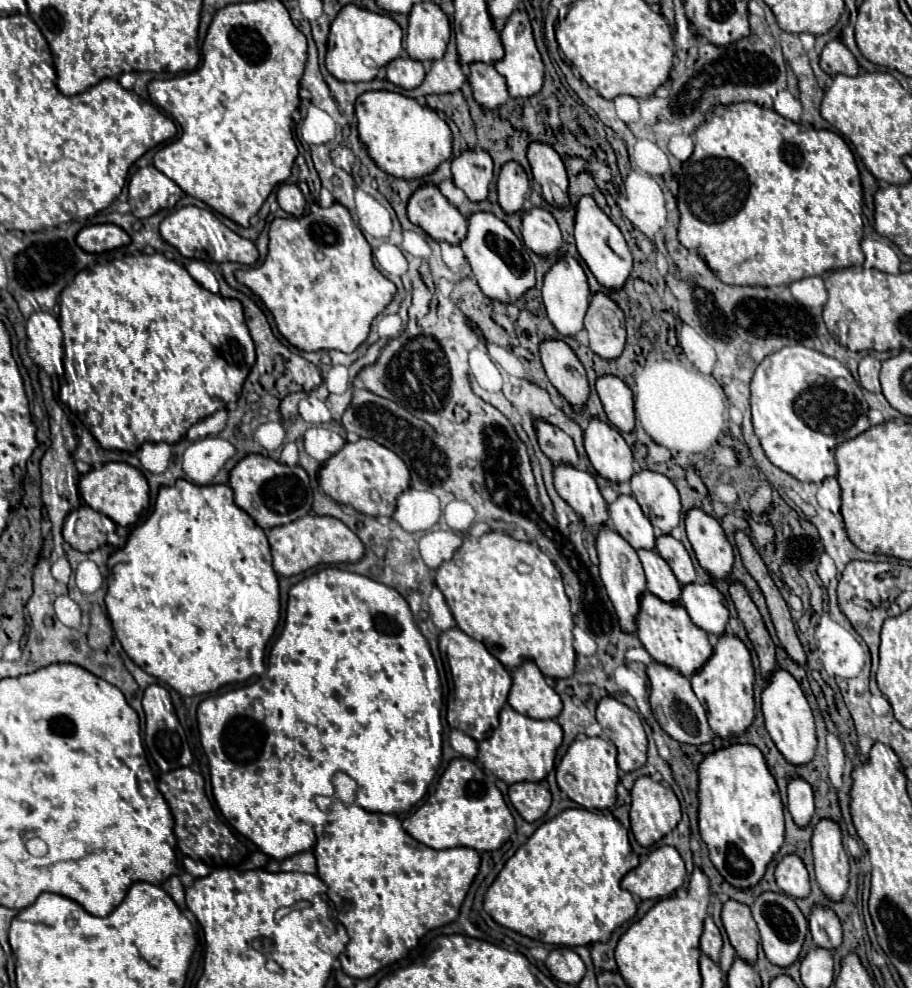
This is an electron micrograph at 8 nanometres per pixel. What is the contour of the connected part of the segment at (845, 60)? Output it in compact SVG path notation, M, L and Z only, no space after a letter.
M830 40L822 54L820 54L820 68L828 76L836 74L846 74L846 76L856 76L858 74L858 62L852 56L852 52L844 46L842 40Z

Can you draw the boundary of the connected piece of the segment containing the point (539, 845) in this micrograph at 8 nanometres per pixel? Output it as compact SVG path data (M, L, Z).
M570 808L570 810L564 810L560 812L556 818L544 822L530 838L524 846L520 846L516 850L516 854L504 864L502 872L496 876L496 880L492 882L492 886L486 890L486 896L484 896L484 910L504 928L510 928L522 936L528 936L528 938L534 938L534 940L540 940L540 942L546 942L546 944L554 944L554 946L590 946L594 942L606 942L610 938L610 934L614 932L614 928L618 928L620 924L624 924L626 920L630 920L634 914L636 914L636 902L632 898L630 892L622 890L620 888L620 880L626 872L634 870L638 866L638 856L632 852L630 848L630 840L628 840L628 830L612 816L606 816L606 814L596 814L596 812L590 812L590 810L584 810L584 808Z

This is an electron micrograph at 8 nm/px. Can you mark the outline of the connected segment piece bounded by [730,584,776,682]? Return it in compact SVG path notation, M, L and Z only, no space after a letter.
M730 584L730 596L734 600L734 606L738 610L738 618L742 620L746 634L758 654L758 662L760 662L760 672L764 676L764 680L768 682L772 672L776 670L776 654L774 654L774 644L772 638L764 626L764 620L756 608L756 604L752 602L752 598L748 596L746 588L742 584Z

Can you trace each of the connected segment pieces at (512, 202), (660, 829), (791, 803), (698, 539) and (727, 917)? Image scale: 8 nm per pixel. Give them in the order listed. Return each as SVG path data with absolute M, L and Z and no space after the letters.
M508 162L498 176L498 204L506 214L522 210L528 194L528 176L518 162Z
M650 776L638 778L630 794L632 794L632 808L629 812L630 824L632 824L632 834L640 846L656 844L660 838L672 832L676 824L680 822L682 812L680 812L680 802L676 794L670 788L664 788L660 782L654 782Z
M794 778L788 784L788 810L796 826L804 828L814 816L814 792L802 778Z
M692 508L686 514L686 534L698 564L714 580L726 580L732 572L734 550L726 540L718 520L698 508Z
M728 900L722 908L722 924L724 924L724 930L728 934L732 948L736 950L736 954L742 960L754 964L760 934L758 934L754 918L750 914L750 908L736 900Z

